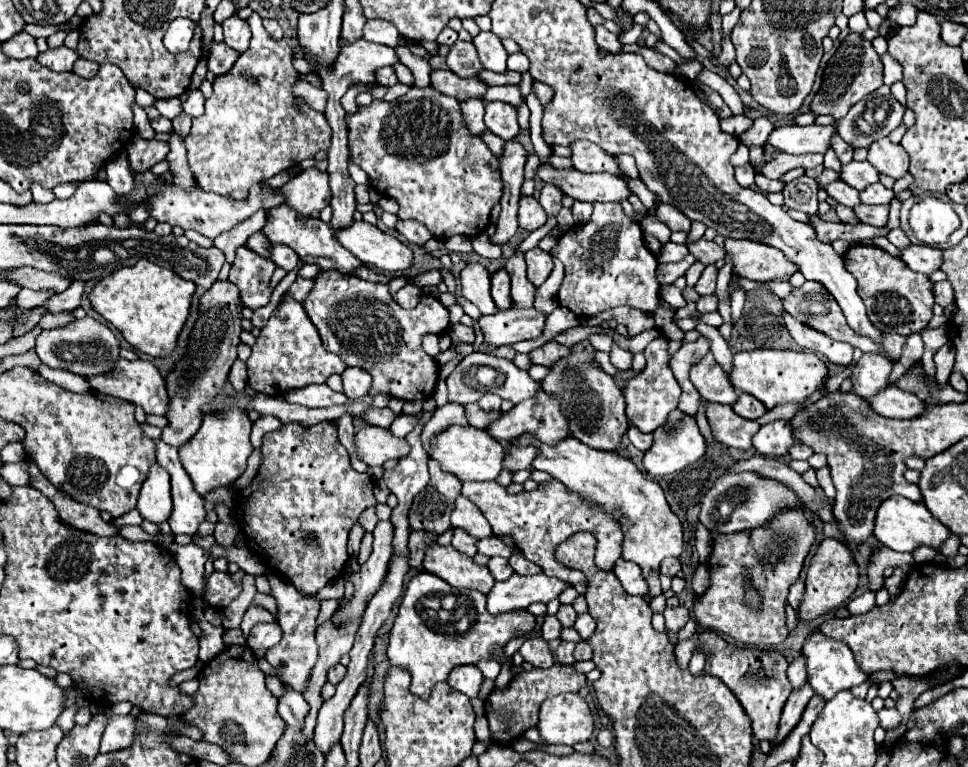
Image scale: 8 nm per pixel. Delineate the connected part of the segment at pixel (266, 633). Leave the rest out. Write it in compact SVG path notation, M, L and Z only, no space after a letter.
M276 622L274 624L256 624L248 634L248 648L252 652L262 650L262 648L268 650L274 644L278 644L280 638L282 638L282 630Z

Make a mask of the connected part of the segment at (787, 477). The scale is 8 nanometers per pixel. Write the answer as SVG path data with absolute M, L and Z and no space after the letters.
M754 456L750 460L742 460L738 464L732 466L734 472L738 470L756 470L760 476L766 476L766 478L774 478L778 482L784 482L786 486L790 486L798 496L800 500L804 500L804 504L810 508L810 510L816 510L822 518L822 522L834 522L834 516L832 516L832 508L826 506L826 502L816 502L818 496L814 494L814 488L808 486L798 472L794 472L792 468L788 468L782 460L772 460L772 458L764 458L764 456Z

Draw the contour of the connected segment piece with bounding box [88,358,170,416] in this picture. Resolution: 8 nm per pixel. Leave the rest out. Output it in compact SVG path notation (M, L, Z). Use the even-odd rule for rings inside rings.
M120 358L114 366L112 372L108 374L102 374L102 376L94 376L94 378L88 378L90 386L102 394L110 394L110 396L116 396L116 398L122 398L122 400L128 400L132 404L140 404L144 408L146 414L158 414L158 416L164 416L168 412L168 406L170 406L170 396L168 396L168 390L166 390L166 382L164 378L160 376L160 372L156 370L154 364L146 362L146 360L134 360L134 362L128 362L124 358Z

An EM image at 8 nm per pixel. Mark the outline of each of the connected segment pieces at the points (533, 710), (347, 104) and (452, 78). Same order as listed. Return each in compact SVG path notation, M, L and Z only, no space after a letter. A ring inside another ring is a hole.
M554 664L548 670L542 668L534 668L530 672L522 672L518 674L508 688L500 690L494 688L492 694L486 700L486 718L490 722L490 730L492 730L492 740L494 744L510 744L512 740L516 740L524 730L528 730L530 726L534 726L538 722L538 708L540 704L550 696L558 696L558 694L566 694L566 692L580 692L580 688L586 686L586 676L576 672L574 666L562 666L562 664Z
M360 84L358 86L352 86L341 98L341 105L346 113L354 113L358 109L358 104L356 103L356 96L360 92L367 92L368 86L366 84Z
M434 70L430 74L430 80L432 80L432 88L436 88L446 96L456 98L458 102L466 102L468 98L484 98L486 90L490 88L480 78L460 78L450 70Z

